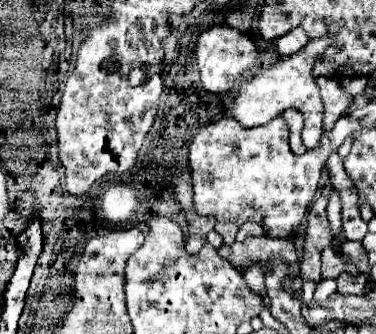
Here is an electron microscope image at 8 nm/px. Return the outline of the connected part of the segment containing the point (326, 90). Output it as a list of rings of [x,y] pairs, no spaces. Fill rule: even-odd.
[[[319,77],[317,85],[321,91],[321,99],[325,103],[325,135],[329,135],[335,123],[345,115],[347,107],[353,103],[353,97],[347,91],[343,91],[339,83],[333,79]]]

